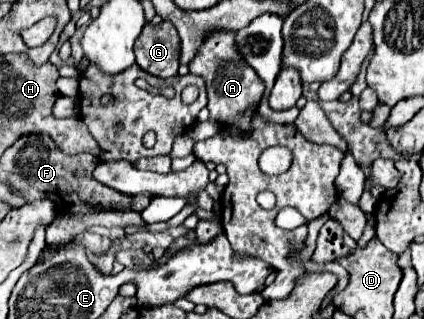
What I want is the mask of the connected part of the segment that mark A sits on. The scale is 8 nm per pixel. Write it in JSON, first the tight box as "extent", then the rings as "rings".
{"extent":[189,31,265,125],"rings":[[[229,31],[211,33],[211,37],[207,37],[207,41],[203,43],[199,53],[195,55],[195,61],[191,61],[191,67],[189,67],[191,73],[205,79],[207,97],[209,97],[207,109],[211,111],[211,121],[221,125],[231,125],[231,121],[235,121],[239,113],[245,113],[247,109],[251,109],[251,105],[257,105],[265,89],[263,81],[237,53],[233,35],[235,33],[229,33]]]}

